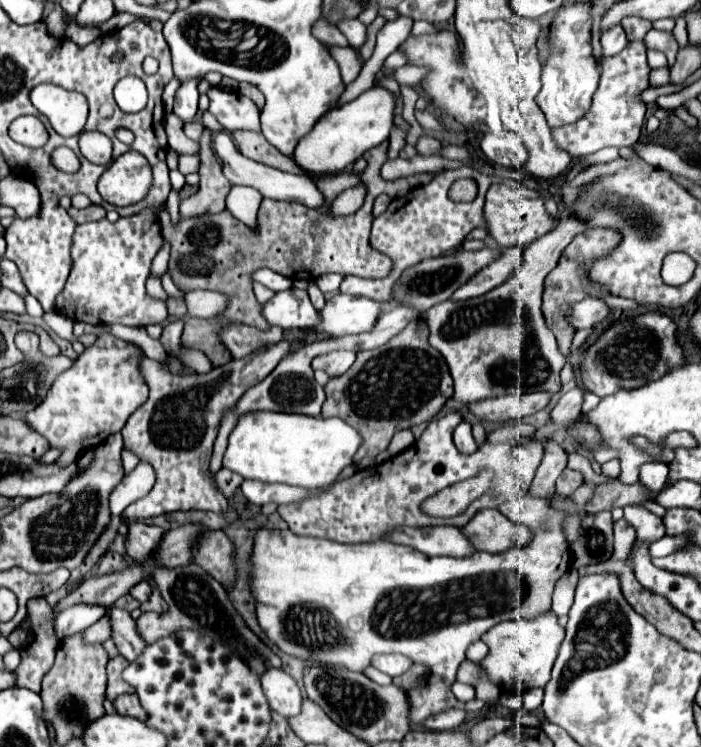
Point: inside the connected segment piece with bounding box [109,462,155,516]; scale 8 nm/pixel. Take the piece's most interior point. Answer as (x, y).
(141, 480)

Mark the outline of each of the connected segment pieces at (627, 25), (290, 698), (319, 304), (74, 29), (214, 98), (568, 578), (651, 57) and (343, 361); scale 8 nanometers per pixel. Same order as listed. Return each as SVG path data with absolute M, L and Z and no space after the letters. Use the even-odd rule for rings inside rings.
M625 18L621 24L627 32L627 42L635 42L635 40L643 40L645 34L651 30L652 22L643 18Z
M269 668L263 674L261 684L271 710L281 714L285 720L301 712L301 702L303 702L301 690L285 670Z
M314 280L309 281L309 288L307 289L307 292L313 306L315 306L317 310L321 310L325 306L326 299Z
M71 23L66 30L65 37L79 46L85 46L96 40L101 32L98 28L82 27L77 23Z
M213 86L207 92L207 96L211 100L209 112L219 120L219 124L227 132L249 130L249 132L261 134L261 120L259 120L261 112L253 100L249 100L241 92L235 92L235 90L225 92L217 86Z
M571 568L555 586L553 592L553 612L557 616L567 616L573 604L573 594L575 594L575 584L577 584L577 570Z
M657 50L647 51L647 62L651 69L657 69L667 66L666 56Z
M333 350L327 354L321 354L313 360L313 370L321 368L325 370L329 376L339 376L343 372L347 372L355 362L355 352L351 350Z

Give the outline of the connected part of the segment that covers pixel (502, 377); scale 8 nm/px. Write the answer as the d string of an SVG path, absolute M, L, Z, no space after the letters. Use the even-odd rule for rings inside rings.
M575 214L561 218L547 236L525 248L521 266L505 284L479 298L465 302L447 300L423 312L431 330L429 342L445 356L455 380L453 400L473 404L519 392L559 392L559 372L565 366L565 358L541 312L543 282L557 266L569 242L587 228L587 222L579 220Z

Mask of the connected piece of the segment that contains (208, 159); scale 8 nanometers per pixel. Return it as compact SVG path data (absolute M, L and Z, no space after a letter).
M201 148L199 176L199 192L187 202L181 202L181 218L217 214L225 210L225 198L231 190L231 182L223 176L223 168L211 148Z

